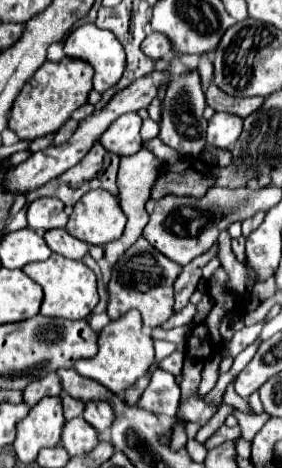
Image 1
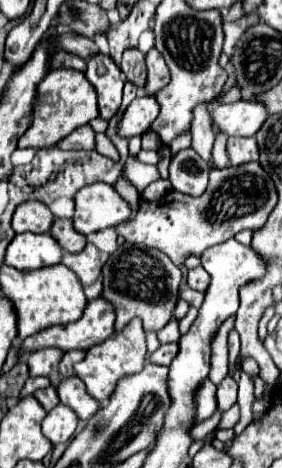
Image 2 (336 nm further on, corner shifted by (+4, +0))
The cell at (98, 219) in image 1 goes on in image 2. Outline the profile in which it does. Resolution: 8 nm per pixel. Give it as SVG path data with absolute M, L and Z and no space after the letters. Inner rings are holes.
M85 185L75 195L73 225L79 233L89 235L131 217L129 203L115 191L113 185Z

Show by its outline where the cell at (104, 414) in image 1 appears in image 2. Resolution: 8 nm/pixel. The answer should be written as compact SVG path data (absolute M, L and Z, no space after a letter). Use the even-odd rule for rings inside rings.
M77 375L61 379L57 385L57 395L63 405L69 405L79 419L89 419L91 413L99 409L99 403L85 391L83 381Z

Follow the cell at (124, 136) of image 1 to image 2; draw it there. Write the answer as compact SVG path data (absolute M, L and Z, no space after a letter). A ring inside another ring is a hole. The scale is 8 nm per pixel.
M151 95L137 97L123 113L123 119L119 123L119 135L127 139L135 135L143 135L157 119L157 115L159 115L159 103L155 97Z

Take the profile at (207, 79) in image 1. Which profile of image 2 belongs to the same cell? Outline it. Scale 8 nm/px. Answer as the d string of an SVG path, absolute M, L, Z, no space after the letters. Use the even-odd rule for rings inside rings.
M199 105L193 113L193 125L191 125L191 149L195 149L213 169L213 159L211 159L211 149L213 149L215 133L211 129L211 119L205 109L205 105Z

